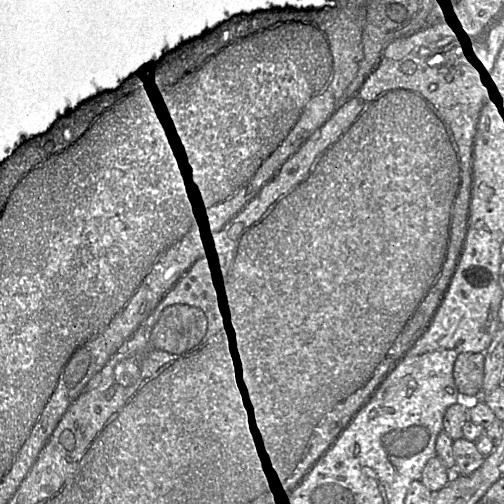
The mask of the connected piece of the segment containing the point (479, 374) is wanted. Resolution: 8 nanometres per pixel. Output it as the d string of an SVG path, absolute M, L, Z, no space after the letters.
M461 353L456 358L453 378L463 397L480 397L484 366L484 353Z

